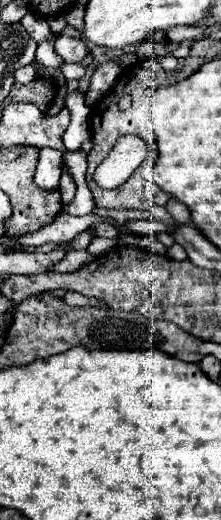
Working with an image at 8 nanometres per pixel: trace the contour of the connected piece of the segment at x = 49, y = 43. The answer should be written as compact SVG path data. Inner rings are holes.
M53 32L53 38L50 40L44 40L38 44L36 50L36 60L42 64L42 66L52 66L52 68L60 68L64 64L64 60L60 56L56 56L54 51L54 42L58 38L59 34Z

